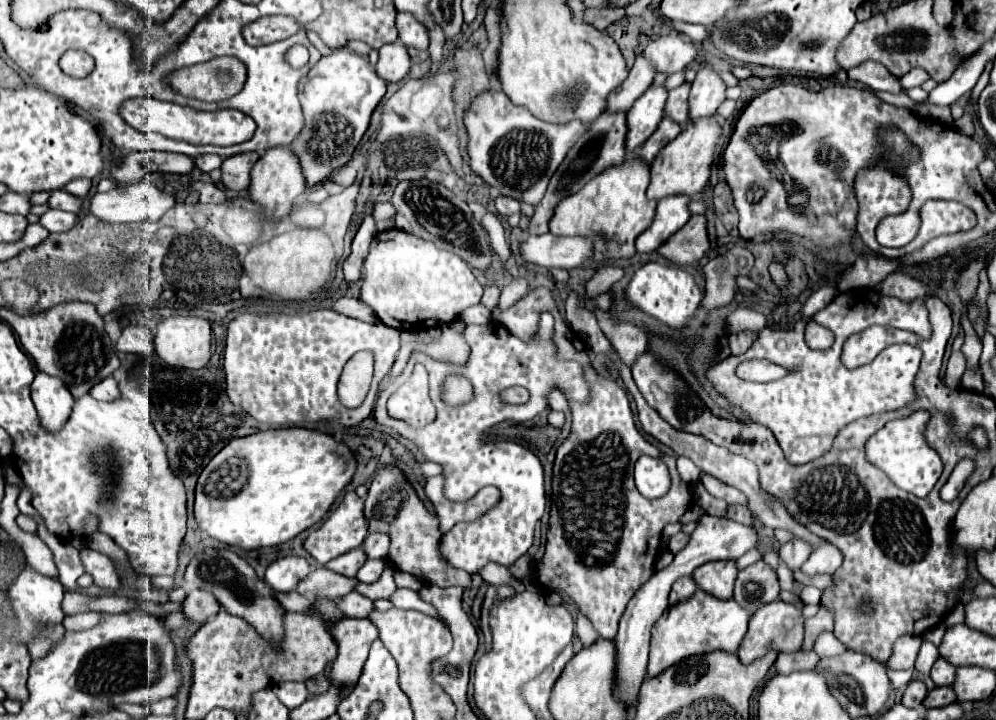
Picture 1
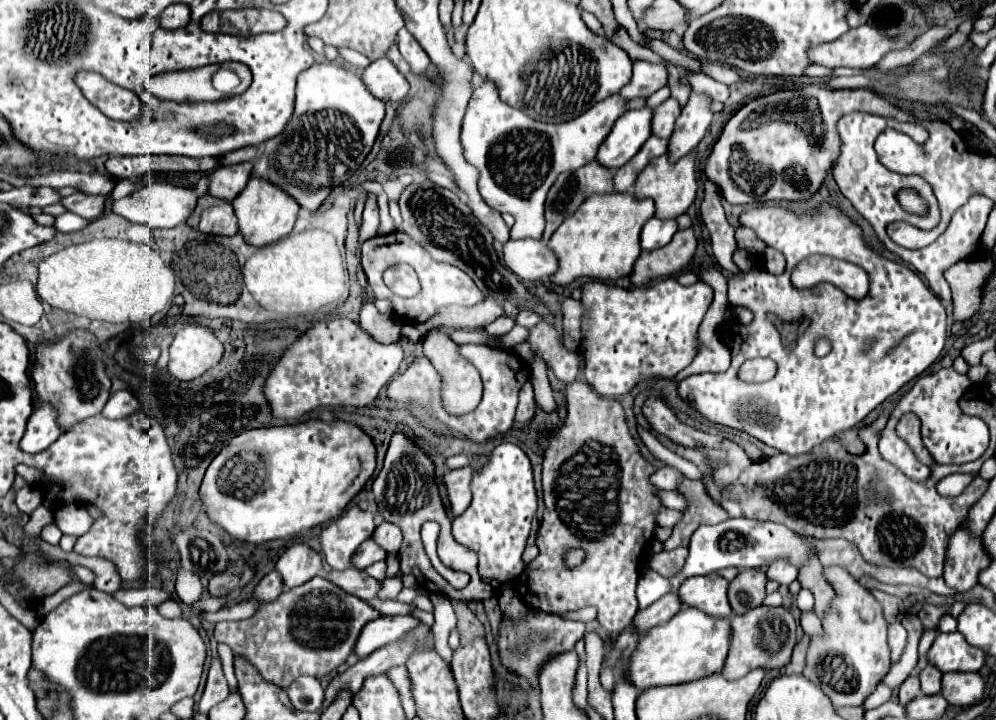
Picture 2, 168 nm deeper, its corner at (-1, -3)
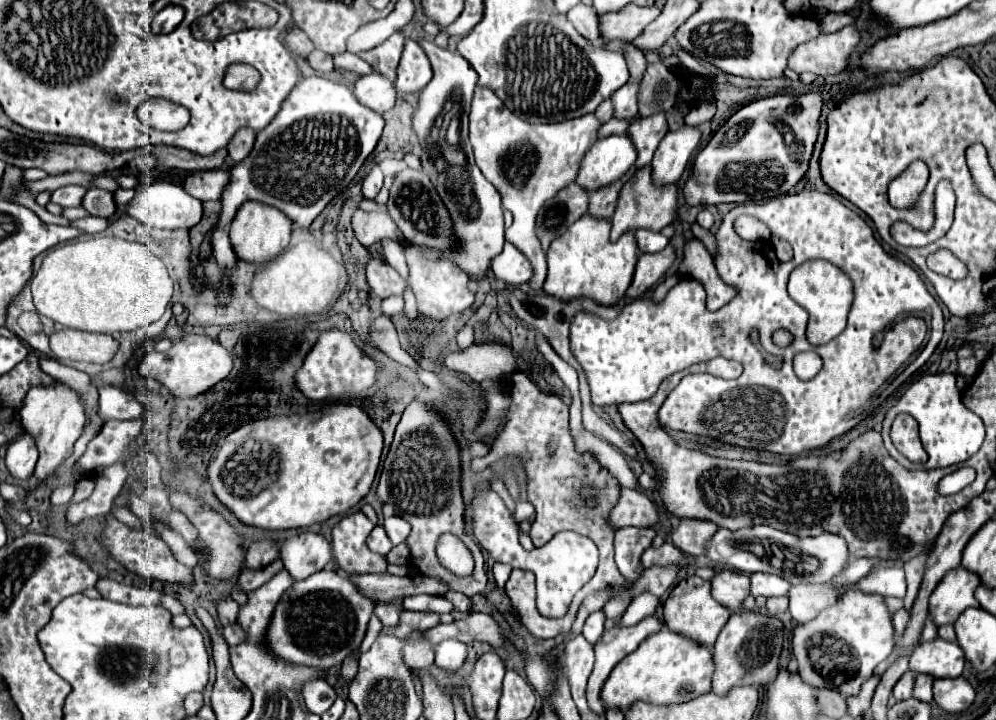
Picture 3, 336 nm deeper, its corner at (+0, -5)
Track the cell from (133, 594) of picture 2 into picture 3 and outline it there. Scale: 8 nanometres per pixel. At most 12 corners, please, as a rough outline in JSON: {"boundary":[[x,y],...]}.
{"boundary":[[161,595],[161,605],[173,615],[183,613],[183,605],[171,597]]}

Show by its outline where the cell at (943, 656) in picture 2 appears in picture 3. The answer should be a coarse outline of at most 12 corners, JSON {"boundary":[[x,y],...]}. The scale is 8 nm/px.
{"boundary":[[939,637],[919,643],[913,673],[935,679],[963,673],[963,649]]}

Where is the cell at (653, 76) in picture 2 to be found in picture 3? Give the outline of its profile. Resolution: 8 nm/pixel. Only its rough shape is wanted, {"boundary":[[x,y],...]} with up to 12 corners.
{"boundary":[[625,83],[611,97],[615,117],[639,113],[639,83]]}

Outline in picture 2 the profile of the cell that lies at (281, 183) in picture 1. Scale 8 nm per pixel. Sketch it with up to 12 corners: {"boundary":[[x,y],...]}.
{"boundary":[[252,177],[232,201],[238,231],[254,247],[286,237],[300,209]]}

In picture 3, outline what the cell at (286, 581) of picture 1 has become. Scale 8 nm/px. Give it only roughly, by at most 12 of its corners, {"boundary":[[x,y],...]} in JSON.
{"boundary":[[317,533],[281,545],[283,567],[295,581],[331,561],[331,545]]}

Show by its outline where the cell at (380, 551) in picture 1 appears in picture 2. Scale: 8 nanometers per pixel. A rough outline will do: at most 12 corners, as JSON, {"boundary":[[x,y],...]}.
{"boundary":[[384,521],[376,527],[376,543],[388,553],[398,553],[398,525]]}

